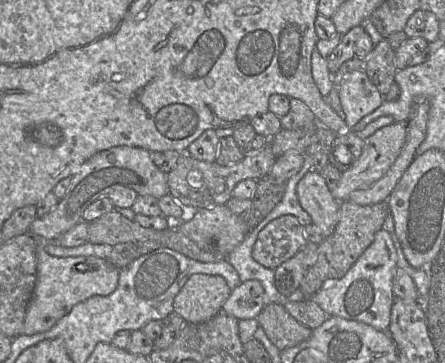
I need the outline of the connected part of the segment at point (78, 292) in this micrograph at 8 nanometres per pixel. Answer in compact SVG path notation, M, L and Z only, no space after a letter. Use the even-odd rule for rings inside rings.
M37 238L37 247L36 247L36 259L37 259L37 280L34 287L34 291L32 294L32 298L28 304L25 320L24 320L24 327L21 334L25 335L33 335L41 332L45 332L47 330L50 330L62 317L67 315L73 306L79 302L82 302L86 300L87 298L94 296L94 295L101 295L101 296L107 296L111 294L118 286L119 281L119 269L113 266L107 259L98 258L95 256L77 256L77 257L57 257L50 255L45 250L45 245L47 242L55 242L55 241L45 241L43 239Z

